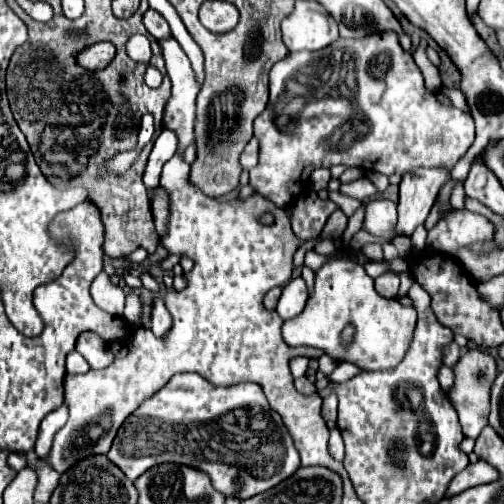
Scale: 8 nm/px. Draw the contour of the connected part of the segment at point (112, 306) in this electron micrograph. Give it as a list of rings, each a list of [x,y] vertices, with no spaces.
[[[99,273],[91,285],[93,301],[112,316],[120,316],[125,307],[126,295],[117,285],[111,285],[105,273]]]

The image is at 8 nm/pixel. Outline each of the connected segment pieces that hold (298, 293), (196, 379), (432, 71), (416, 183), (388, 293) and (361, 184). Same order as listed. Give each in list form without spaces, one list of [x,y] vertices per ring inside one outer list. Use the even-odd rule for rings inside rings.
[[[301,277],[299,279],[293,279],[293,281],[289,281],[283,287],[283,295],[281,295],[275,311],[279,313],[279,317],[283,321],[293,319],[293,317],[297,317],[303,311],[305,303],[307,303],[307,297],[309,297],[309,293],[307,293],[305,281]]]
[[[175,375],[123,421],[107,455],[131,481],[155,465],[177,463],[207,473],[211,485],[225,497],[249,499],[259,495],[295,473],[299,453],[265,393],[263,409],[251,409],[253,393],[249,397],[245,399],[247,405],[239,407],[239,397],[211,397],[211,383],[201,375]],[[141,417],[161,419],[163,423],[141,421]]]
[[[421,41],[412,55],[423,75],[425,86],[431,93],[436,94],[442,86],[441,78],[439,70],[429,60],[426,54],[426,48],[427,42]]]
[[[417,169],[403,177],[399,185],[399,219],[393,237],[411,237],[413,231],[425,223],[435,197],[443,183],[449,181],[445,169]]]
[[[385,273],[375,279],[375,287],[383,297],[397,297],[399,291],[399,275],[397,273]]]
[[[363,177],[363,179],[357,179],[357,181],[353,181],[353,183],[341,185],[339,191],[345,193],[345,195],[349,195],[349,197],[355,197],[355,199],[359,199],[359,201],[365,201],[367,197],[373,195],[373,183],[371,183],[367,177]]]

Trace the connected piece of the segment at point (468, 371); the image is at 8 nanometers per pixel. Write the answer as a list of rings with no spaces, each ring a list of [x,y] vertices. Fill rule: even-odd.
[[[467,349],[459,361],[453,365],[453,373],[455,373],[455,381],[453,387],[447,391],[449,401],[453,403],[457,415],[459,415],[459,423],[463,427],[463,435],[477,439],[477,435],[481,433],[481,429],[485,429],[487,425],[487,417],[489,417],[489,397],[491,397],[491,385],[499,373],[499,363],[497,357],[493,357],[487,351],[481,349]]]

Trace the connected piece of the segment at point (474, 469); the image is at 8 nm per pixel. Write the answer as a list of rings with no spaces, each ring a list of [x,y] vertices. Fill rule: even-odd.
[[[477,461],[473,465],[469,465],[465,471],[461,471],[459,475],[453,477],[453,481],[449,483],[449,489],[445,491],[445,497],[453,497],[457,493],[463,493],[465,489],[471,489],[475,485],[483,485],[483,483],[491,483],[499,477],[497,469],[493,469],[489,463],[485,461]]]

